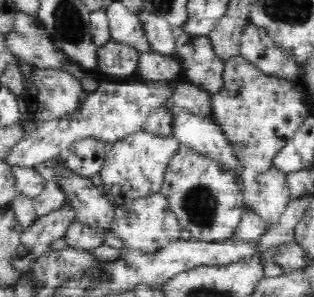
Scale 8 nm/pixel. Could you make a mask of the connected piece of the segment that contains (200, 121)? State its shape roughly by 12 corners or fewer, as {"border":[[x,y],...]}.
{"border":[[174,105],[172,137],[236,171],[228,138],[211,116]]}

